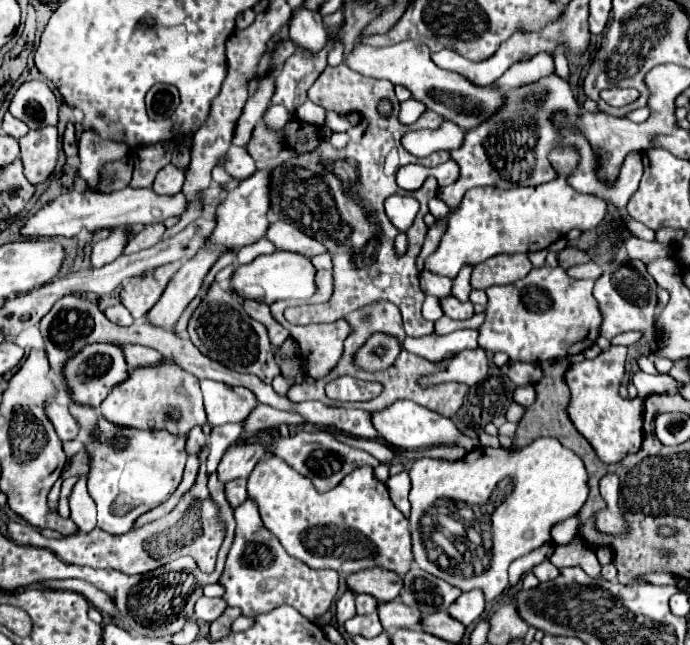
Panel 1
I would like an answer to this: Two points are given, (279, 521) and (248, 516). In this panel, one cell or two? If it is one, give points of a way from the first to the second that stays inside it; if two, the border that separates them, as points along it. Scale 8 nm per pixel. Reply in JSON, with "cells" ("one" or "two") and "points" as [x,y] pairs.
{"cells":"two","points":[[248,497],[253,498],[257,502],[264,526],[278,538],[286,552],[290,556],[298,558],[304,564],[311,566]]}

